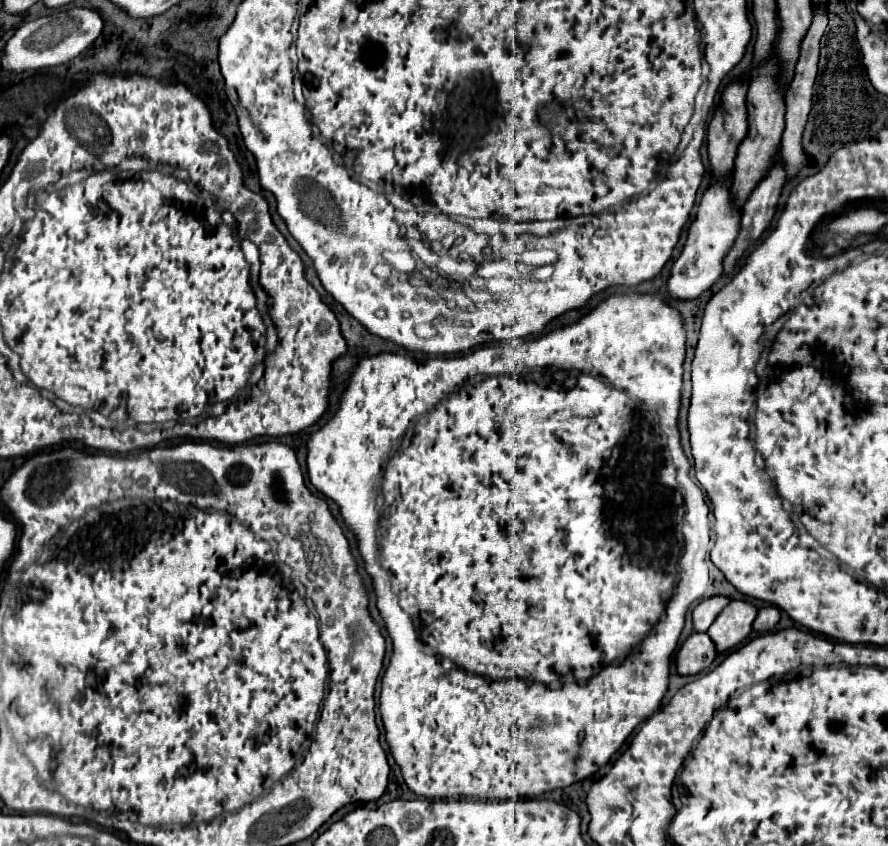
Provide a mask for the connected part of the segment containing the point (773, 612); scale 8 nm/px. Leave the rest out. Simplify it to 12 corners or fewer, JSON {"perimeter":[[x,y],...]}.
{"perimeter":[[761,607],[753,631],[771,631],[779,623],[779,609]]}

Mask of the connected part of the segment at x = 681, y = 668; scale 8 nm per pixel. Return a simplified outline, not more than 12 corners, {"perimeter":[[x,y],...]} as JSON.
{"perimeter":[[693,633],[679,647],[679,675],[697,675],[715,661],[707,633]]}

